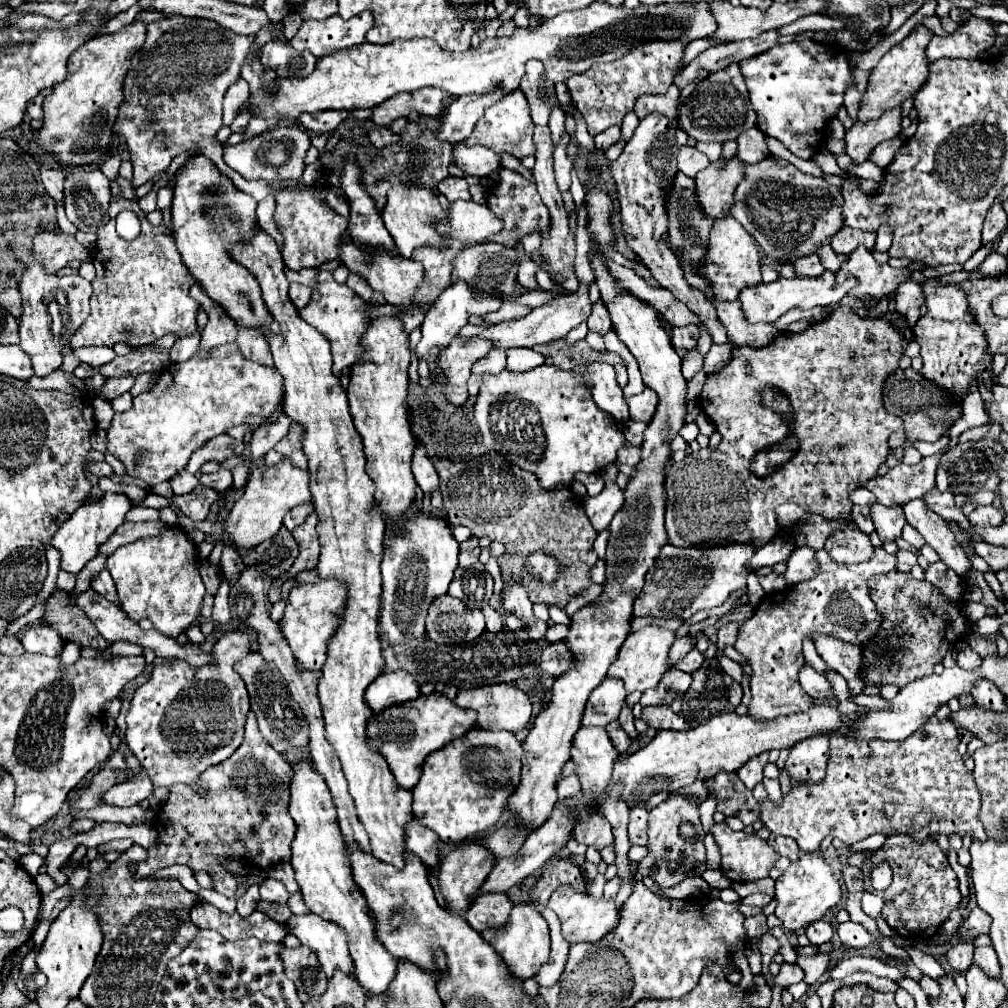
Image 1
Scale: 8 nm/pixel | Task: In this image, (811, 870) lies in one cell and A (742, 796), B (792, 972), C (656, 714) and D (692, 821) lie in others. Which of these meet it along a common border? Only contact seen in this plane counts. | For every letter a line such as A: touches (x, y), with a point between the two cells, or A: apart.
A: apart
B: apart
C: apart
D: apart

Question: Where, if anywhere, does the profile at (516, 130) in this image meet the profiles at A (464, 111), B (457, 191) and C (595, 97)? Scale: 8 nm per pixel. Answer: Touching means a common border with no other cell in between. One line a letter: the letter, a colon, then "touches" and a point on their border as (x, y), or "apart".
A: touches (482, 115)
B: apart
C: apart

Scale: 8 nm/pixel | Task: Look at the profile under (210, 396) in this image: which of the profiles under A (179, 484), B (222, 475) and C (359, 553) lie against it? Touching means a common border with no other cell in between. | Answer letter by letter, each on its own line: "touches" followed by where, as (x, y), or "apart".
A: touches (176, 474)
B: apart
C: touches (282, 380)

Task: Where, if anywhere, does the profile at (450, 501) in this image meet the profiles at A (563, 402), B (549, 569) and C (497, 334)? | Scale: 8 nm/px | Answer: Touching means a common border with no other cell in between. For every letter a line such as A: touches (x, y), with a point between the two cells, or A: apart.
A: touches (530, 471)
B: touches (539, 578)
C: apart

